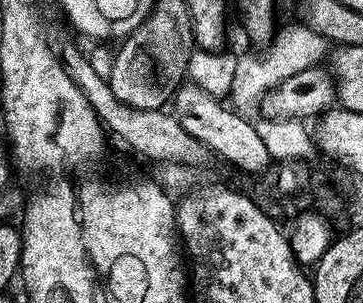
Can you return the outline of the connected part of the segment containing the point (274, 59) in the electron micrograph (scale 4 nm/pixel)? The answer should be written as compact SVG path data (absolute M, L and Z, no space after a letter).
M295 25L277 30L275 39L263 48L262 53L252 53L242 61L237 62L234 69L234 85L230 96L230 103L235 110L241 113L249 113L261 106L270 89L274 89L288 77L294 77L294 73L302 73L308 67L315 67L321 62L320 58L327 56L330 51L329 40L324 39L318 33L314 33L309 27Z

